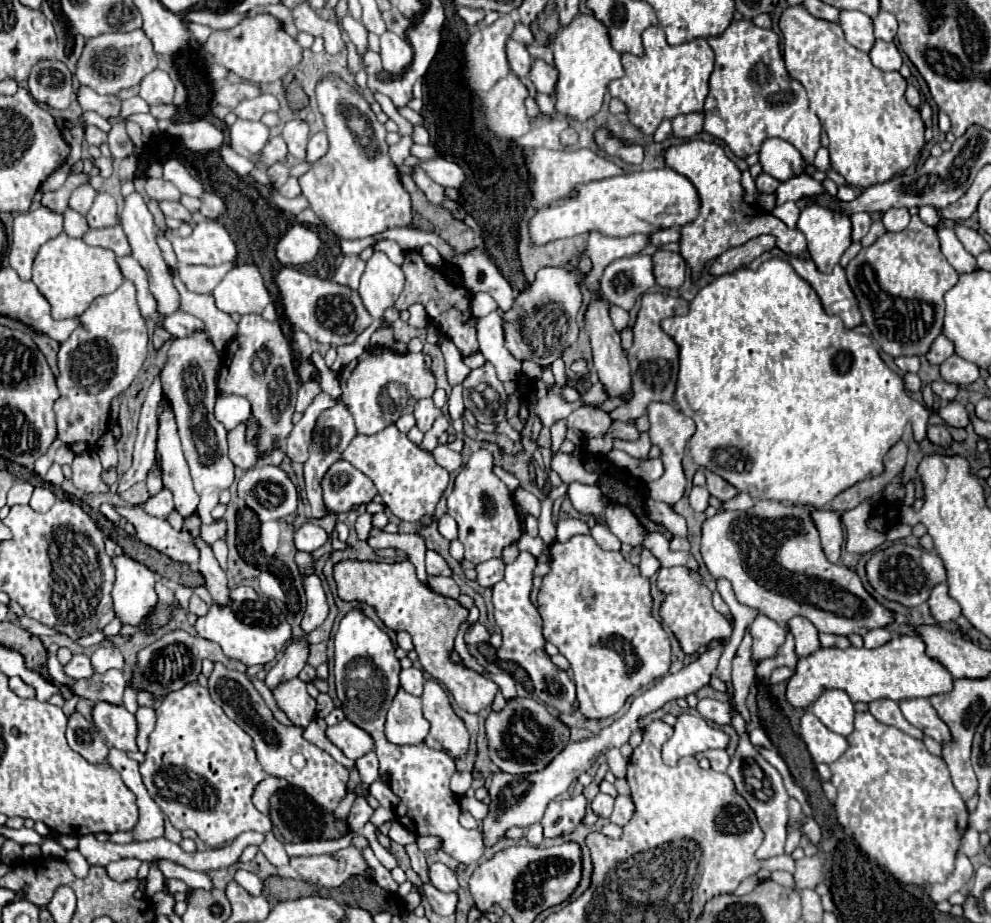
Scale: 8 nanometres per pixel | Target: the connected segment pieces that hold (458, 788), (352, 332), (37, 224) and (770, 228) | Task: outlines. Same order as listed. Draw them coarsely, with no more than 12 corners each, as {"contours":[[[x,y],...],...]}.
{"contours":[[[472,772],[452,776],[452,792],[462,796],[472,784]],[[282,268],[288,320],[314,342],[352,344],[372,324],[348,286]],[[40,206],[14,218],[10,266],[30,280],[38,248],[62,232]],[[690,140],[664,158],[700,194],[680,252],[694,280],[724,250],[772,234],[806,240],[744,204],[740,170],[718,144]]]}

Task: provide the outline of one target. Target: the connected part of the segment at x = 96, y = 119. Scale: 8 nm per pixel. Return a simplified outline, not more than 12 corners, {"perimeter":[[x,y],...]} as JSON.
{"perimeter":[[85,111],[82,118],[89,125],[106,133],[111,124],[96,112]]}

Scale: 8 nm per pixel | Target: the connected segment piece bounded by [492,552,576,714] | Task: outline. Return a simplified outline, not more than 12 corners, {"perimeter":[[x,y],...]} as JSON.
{"perimeter":[[520,552],[494,592],[498,658],[520,664],[540,702],[572,714],[576,686],[544,650],[530,600],[536,558]]}

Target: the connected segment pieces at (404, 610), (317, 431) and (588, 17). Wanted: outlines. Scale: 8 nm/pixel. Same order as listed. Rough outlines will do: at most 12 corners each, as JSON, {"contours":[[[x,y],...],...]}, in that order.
{"contours":[[[340,562],[342,600],[406,630],[422,668],[478,714],[498,684],[450,662],[468,610],[410,562]],[[336,404],[318,416],[306,494],[314,518],[328,516],[322,478],[356,436],[354,418]],[[578,14],[556,34],[556,112],[588,120],[624,74],[608,28]]]}

